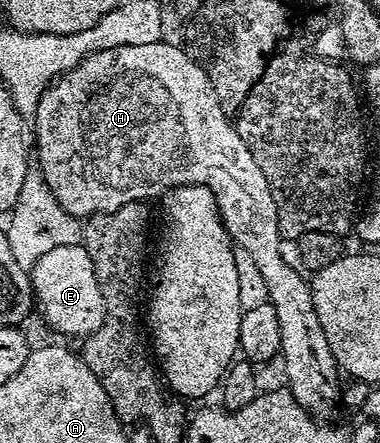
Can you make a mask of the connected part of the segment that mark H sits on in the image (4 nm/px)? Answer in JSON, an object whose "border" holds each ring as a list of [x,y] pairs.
{"border":[[[168,42],[148,44],[147,46],[115,46],[107,50],[99,50],[95,54],[88,56],[83,62],[79,62],[79,66],[75,66],[70,72],[65,72],[62,76],[58,76],[45,89],[45,93],[41,96],[41,102],[35,113],[35,119],[37,119],[37,128],[35,124],[35,150],[36,153],[37,150],[39,152],[39,160],[41,162],[41,168],[39,168],[40,175],[45,177],[45,181],[49,188],[52,189],[58,202],[73,216],[88,218],[90,216],[98,216],[101,212],[119,210],[119,206],[127,206],[127,202],[135,202],[136,200],[149,202],[152,201],[152,196],[158,195],[157,197],[160,197],[172,189],[183,187],[184,184],[202,184],[212,190],[213,196],[217,200],[217,209],[221,212],[221,218],[225,221],[225,228],[229,231],[229,236],[233,239],[234,245],[242,253],[244,253],[243,251],[249,252],[250,258],[253,259],[250,260],[252,267],[257,268],[259,274],[263,274],[263,282],[267,282],[269,303],[273,305],[275,314],[279,318],[279,338],[281,339],[279,360],[285,363],[285,376],[289,379],[287,390],[292,393],[297,404],[303,406],[310,416],[314,418],[329,418],[329,415],[336,410],[337,399],[341,396],[340,378],[342,379],[342,377],[339,375],[337,360],[331,354],[331,346],[327,342],[327,334],[323,334],[323,326],[319,322],[319,314],[315,310],[310,281],[296,267],[293,269],[285,261],[285,256],[281,253],[283,237],[279,230],[277,203],[273,197],[271,186],[267,182],[263,170],[259,170],[259,162],[255,162],[251,150],[239,138],[236,123],[223,110],[223,106],[213,89],[213,84],[209,81],[209,76],[201,68],[201,65],[197,63],[196,59],[190,53],[188,56],[183,49],[176,48],[175,45],[168,44]]]}

